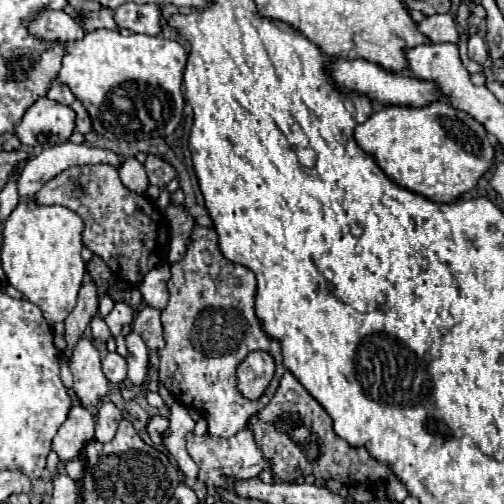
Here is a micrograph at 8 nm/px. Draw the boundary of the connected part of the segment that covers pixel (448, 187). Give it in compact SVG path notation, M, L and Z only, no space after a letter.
M445 101L423 107L387 105L355 127L355 141L395 183L435 203L453 203L471 191L495 163L495 149L485 127Z

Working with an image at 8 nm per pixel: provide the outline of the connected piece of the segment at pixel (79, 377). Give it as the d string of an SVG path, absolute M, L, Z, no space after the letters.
M79 339L71 357L75 393L85 407L97 405L97 347L91 339Z

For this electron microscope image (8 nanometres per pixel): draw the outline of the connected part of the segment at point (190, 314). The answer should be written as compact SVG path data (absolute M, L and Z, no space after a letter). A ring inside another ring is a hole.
M195 225L185 257L171 265L169 303L161 311L161 323L163 323L165 343L167 345L159 351L159 357L161 357L159 379L179 403L183 403L185 407L197 409L207 419L211 435L233 437L237 431L245 429L249 425L249 419L253 415L257 415L257 411L267 407L267 403L273 399L273 395L275 395L275 391L279 387L281 375L287 371L283 361L281 361L281 357L283 357L281 345L277 341L269 339L261 331L259 319L255 317L255 275L247 267L235 265L235 263L227 261L225 257L221 257L219 247L217 247L215 229ZM259 349L269 351L275 357L277 371L275 371L275 377L273 377L271 385L267 387L265 395L261 399L257 399L257 401L247 401L237 391L235 369L247 357L249 351L259 351Z

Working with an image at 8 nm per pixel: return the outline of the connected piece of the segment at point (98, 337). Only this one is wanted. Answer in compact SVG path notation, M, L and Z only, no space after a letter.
M95 317L91 321L91 333L93 333L95 341L107 341L111 337L111 331L109 331L109 327L105 325L105 321L101 317Z

